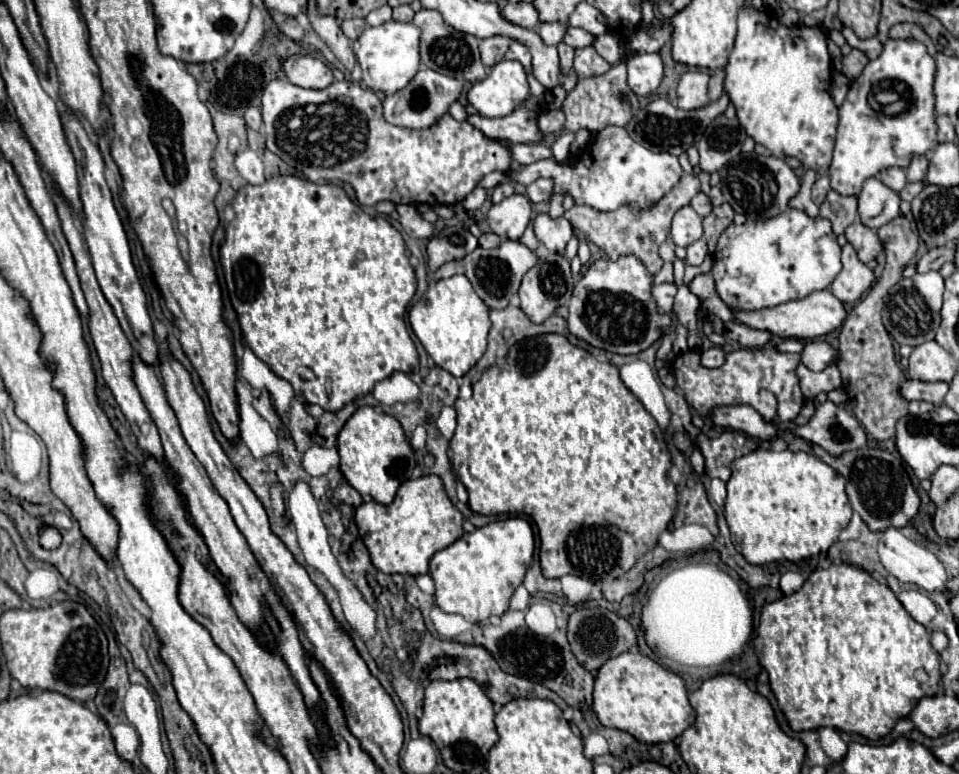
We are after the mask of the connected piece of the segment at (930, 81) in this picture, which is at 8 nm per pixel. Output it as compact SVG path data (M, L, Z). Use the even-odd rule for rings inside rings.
M890 39L884 43L884 51L878 59L870 61L860 77L850 83L850 91L838 109L838 135L834 143L834 157L830 163L830 185L840 195L858 195L862 183L876 177L886 167L906 169L914 155L926 155L938 145L936 139L936 119L934 119L934 77L936 61L928 55L926 45L918 39Z

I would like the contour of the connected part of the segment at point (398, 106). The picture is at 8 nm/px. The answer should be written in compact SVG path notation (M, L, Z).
M424 67L416 73L416 77L402 91L388 95L384 99L384 103L382 103L384 105L384 117L388 123L400 125L400 127L410 127L410 129L432 127L444 113L448 113L450 105L454 101L458 101L458 97L462 95L462 87L464 87L462 81Z

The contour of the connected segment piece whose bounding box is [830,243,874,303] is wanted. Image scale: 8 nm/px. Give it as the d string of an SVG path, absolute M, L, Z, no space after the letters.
M846 243L842 247L842 265L844 267L838 273L838 277L834 279L830 289L844 303L858 301L872 287L874 273L858 259L858 255L850 243Z

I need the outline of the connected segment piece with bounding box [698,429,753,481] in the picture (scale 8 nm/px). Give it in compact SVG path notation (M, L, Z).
M726 429L720 437L698 437L698 447L706 459L706 473L722 481L730 479L730 463L753 450L753 441L742 432Z

